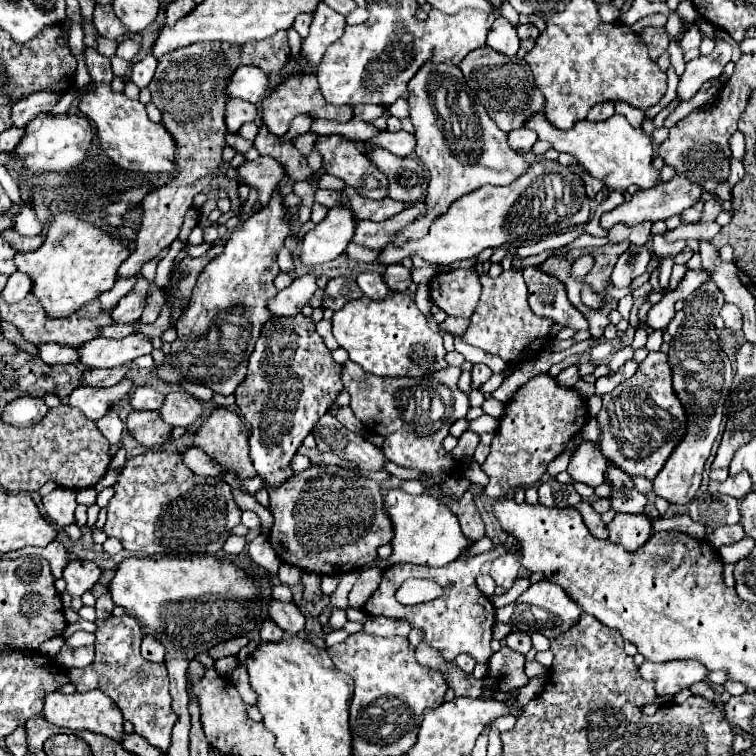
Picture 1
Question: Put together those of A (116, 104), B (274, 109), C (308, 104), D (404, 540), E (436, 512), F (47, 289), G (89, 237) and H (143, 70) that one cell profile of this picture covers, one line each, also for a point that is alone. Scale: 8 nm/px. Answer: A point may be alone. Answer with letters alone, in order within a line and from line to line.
A
B C
D E
F G
H

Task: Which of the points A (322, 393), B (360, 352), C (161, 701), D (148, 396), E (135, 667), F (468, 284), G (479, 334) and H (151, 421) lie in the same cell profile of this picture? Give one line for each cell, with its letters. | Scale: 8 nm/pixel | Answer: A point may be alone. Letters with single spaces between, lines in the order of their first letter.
A
B
C E
D
F
G
H

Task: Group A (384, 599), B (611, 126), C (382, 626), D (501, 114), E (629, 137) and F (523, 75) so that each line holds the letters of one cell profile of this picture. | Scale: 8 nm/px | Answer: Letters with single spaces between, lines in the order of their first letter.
A
B E
C
D F

